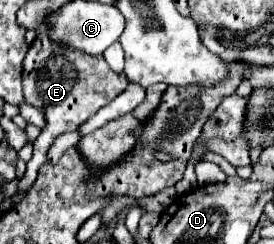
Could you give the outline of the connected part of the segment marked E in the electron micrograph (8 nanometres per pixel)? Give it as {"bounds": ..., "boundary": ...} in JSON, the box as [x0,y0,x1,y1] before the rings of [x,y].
{"bounds":[17,29,127,191],"boundary":[[[43,29],[37,39],[31,43],[25,67],[23,67],[23,93],[25,101],[33,107],[45,111],[47,125],[41,135],[33,141],[33,155],[26,163],[25,177],[19,181],[17,191],[29,191],[37,179],[39,167],[47,161],[47,151],[55,137],[77,131],[91,115],[95,115],[101,107],[111,103],[119,93],[127,89],[125,75],[117,75],[109,69],[109,65],[101,57],[91,57],[71,45],[55,43],[49,37],[49,31]]]}

